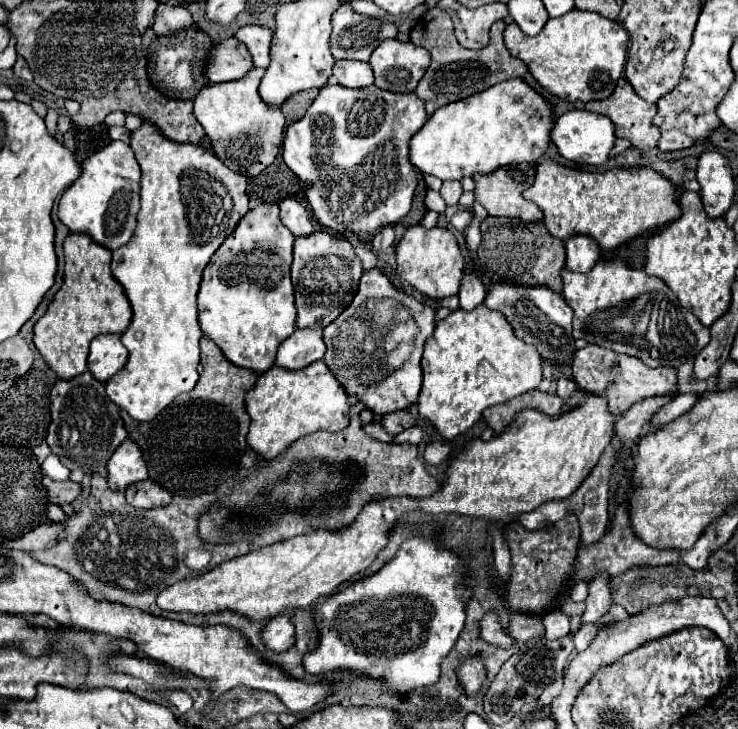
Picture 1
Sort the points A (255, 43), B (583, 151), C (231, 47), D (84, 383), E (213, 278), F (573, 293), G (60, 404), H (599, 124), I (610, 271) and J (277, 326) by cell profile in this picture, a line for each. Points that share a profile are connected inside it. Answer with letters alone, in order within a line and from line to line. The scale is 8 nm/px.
A
B H
C
D G
E J
F I

